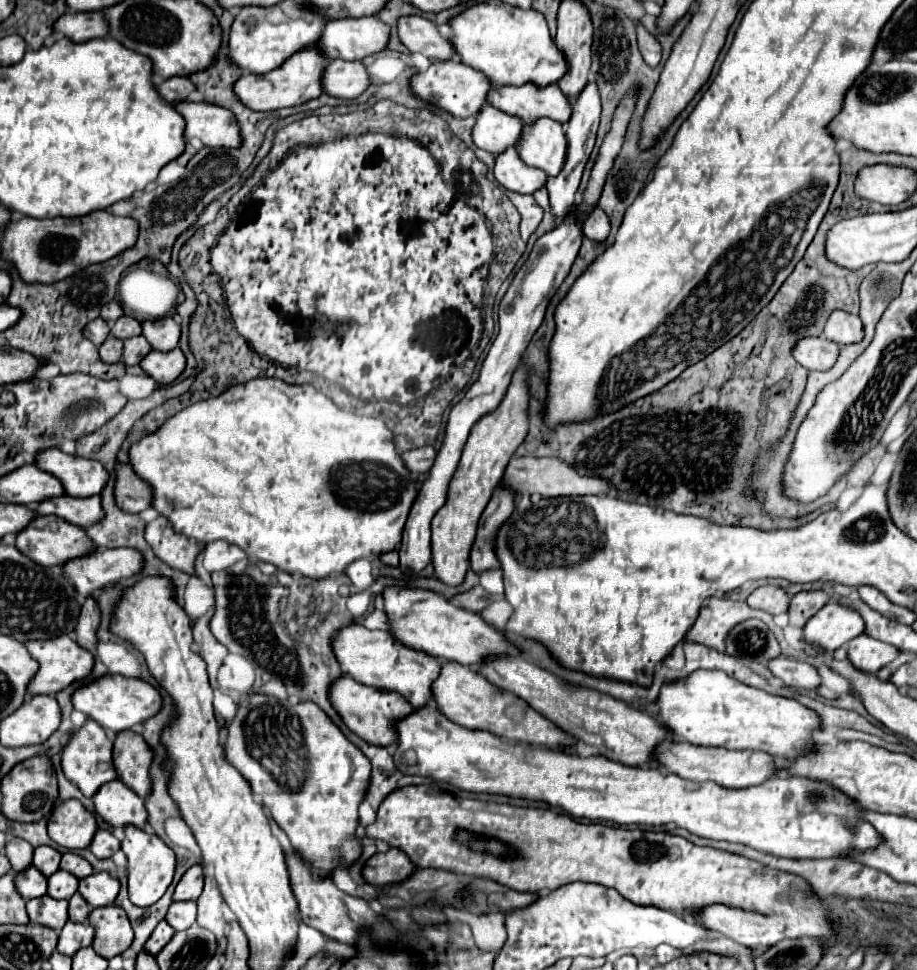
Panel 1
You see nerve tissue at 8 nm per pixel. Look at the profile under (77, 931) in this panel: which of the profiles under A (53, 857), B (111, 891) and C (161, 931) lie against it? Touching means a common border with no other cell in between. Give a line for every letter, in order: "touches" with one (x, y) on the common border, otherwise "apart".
A: apart
B: apart
C: apart

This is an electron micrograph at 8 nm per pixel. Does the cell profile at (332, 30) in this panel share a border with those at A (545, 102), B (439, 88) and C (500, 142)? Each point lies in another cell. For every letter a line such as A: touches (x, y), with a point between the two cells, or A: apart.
A: apart
B: apart
C: apart

